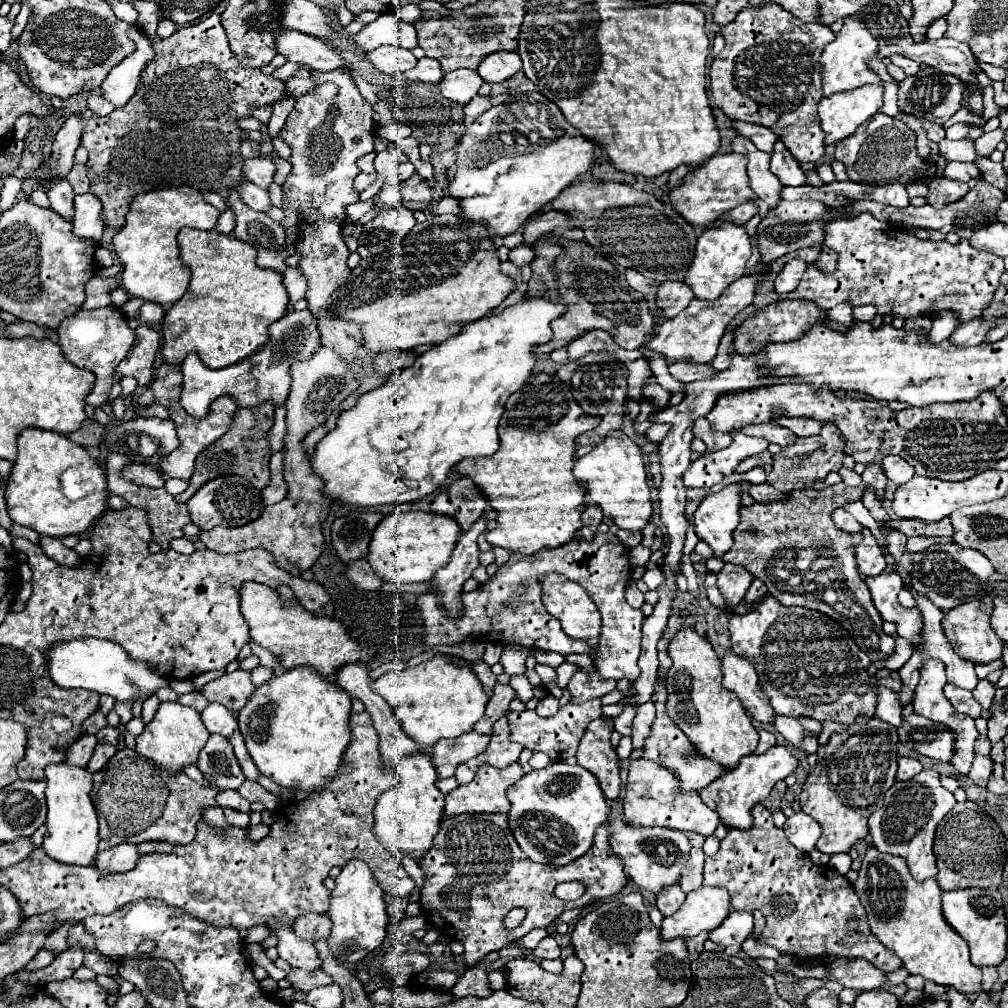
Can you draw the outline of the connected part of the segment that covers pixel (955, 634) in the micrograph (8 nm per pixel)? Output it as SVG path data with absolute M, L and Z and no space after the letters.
M989 596L982 600L974 600L974 602L966 602L960 604L956 608L952 608L950 612L946 612L942 626L944 632L950 640L950 644L954 646L954 652L964 658L964 660L972 660L972 662L992 662L992 660L1000 660L1002 658L1002 650L1004 650L1004 642L996 636L992 624L990 624L990 616L992 616L992 600Z

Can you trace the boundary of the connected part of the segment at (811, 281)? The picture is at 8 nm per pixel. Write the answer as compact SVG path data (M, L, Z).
M860 214L856 218L834 220L826 226L827 247L838 254L838 264L832 274L822 272L816 266L820 253L818 247L801 248L772 262L772 276L758 288L754 302L744 308L728 328L736 328L748 316L760 308L780 300L780 294L774 290L774 278L792 258L800 258L807 263L806 272L798 288L786 298L804 298L812 300L818 308L826 310L840 302L852 302L854 306L872 304L882 316L892 318L910 318L910 316L934 316L942 310L952 310L958 314L958 324L972 322L982 316L982 310L992 302L994 292L1000 284L1000 274L1004 272L1004 262L1000 256L970 248L968 240L958 244L920 240L910 230L904 230L892 222L880 222L872 214Z

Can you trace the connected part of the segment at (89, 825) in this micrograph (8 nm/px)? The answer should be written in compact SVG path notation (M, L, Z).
M68 762L50 764L46 768L46 802L48 802L48 818L46 818L46 834L42 848L54 860L64 864L92 864L98 854L98 816L90 798L92 790L92 772L82 766L74 766Z

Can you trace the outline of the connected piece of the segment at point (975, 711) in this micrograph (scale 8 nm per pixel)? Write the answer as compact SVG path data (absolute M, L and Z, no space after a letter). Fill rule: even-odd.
M946 684L946 686L944 686L944 694L946 694L946 698L952 702L952 706L954 706L958 712L968 714L968 716L972 716L972 718L980 716L982 706L974 700L974 696L972 696L970 690L958 688L958 686L954 686L954 684Z

